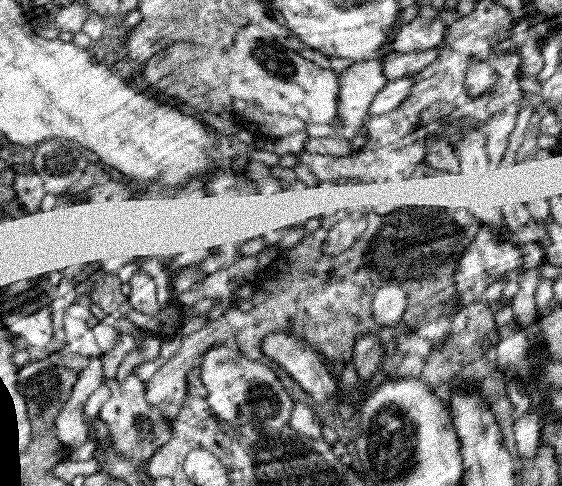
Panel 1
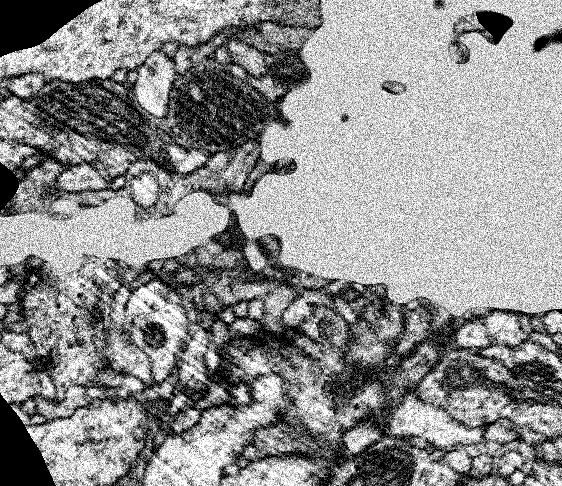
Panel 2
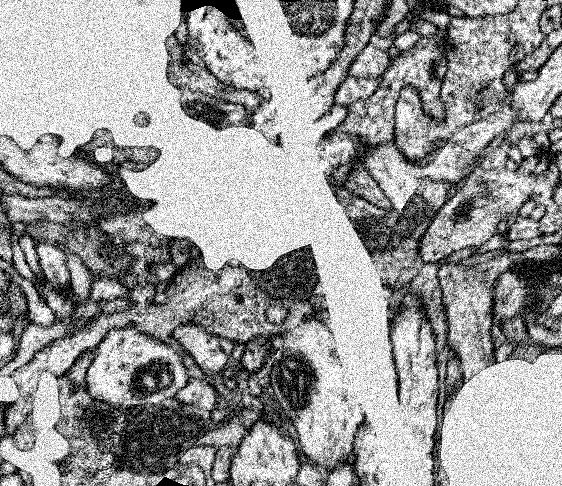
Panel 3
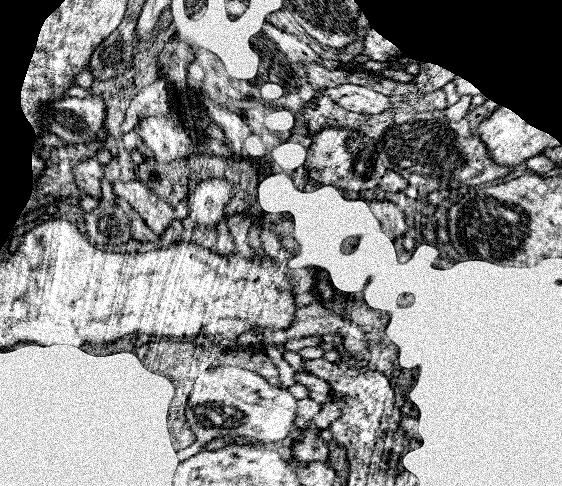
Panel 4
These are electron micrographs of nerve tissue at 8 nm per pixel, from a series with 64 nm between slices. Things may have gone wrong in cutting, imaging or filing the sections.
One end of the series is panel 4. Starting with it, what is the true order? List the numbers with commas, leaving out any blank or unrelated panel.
4, 1, 3, 2

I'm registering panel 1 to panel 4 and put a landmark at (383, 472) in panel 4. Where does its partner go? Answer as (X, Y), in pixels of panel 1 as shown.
(450, 104)

